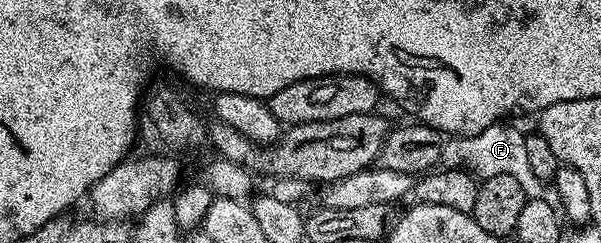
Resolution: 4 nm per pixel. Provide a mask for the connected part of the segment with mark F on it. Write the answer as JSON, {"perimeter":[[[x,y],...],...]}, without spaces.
{"perimeter":[[[499,122],[483,129],[482,132],[449,137],[443,146],[441,163],[448,168],[467,168],[475,177],[486,179],[490,176],[513,176],[521,184],[527,199],[542,198],[555,210],[560,210],[560,197],[553,183],[537,176],[527,155],[527,135],[510,122]]]}

